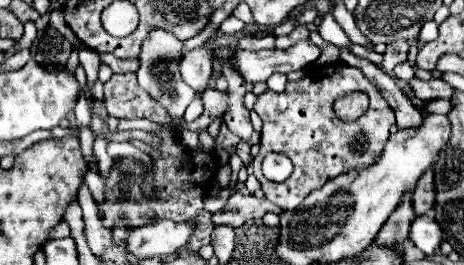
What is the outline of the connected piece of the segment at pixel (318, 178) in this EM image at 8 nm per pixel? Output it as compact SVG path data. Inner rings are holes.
M342 61L316 67L298 81L288 81L282 93L272 89L264 91L256 97L254 111L264 121L260 153L252 161L254 175L262 183L266 199L286 211L296 209L296 205L300 205L312 189L318 189L324 181L336 177L338 173L348 173L348 169L356 169L358 165L372 165L390 135L390 127L394 125L394 113L382 99L376 85L372 85L360 69L344 65ZM350 91L368 93L370 107L354 123L344 123L336 117L332 103L336 97ZM268 153L282 153L294 163L294 171L286 181L274 183L264 177L260 165Z

